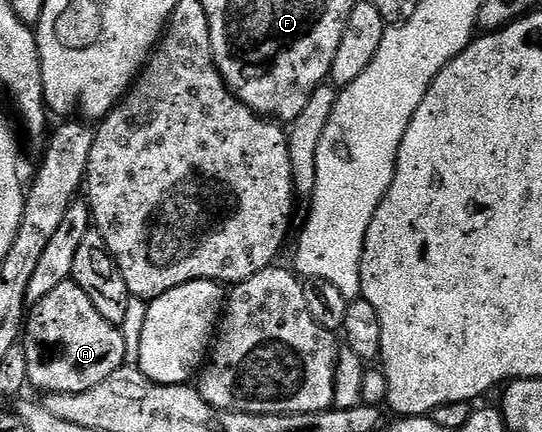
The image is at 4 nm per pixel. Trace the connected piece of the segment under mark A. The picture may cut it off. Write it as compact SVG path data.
M75 281L60 283L60 287L38 301L25 318L27 382L42 389L43 394L79 393L104 383L104 379L127 364L128 337L122 332L119 326L108 323L108 319L92 307L88 295L80 291Z

